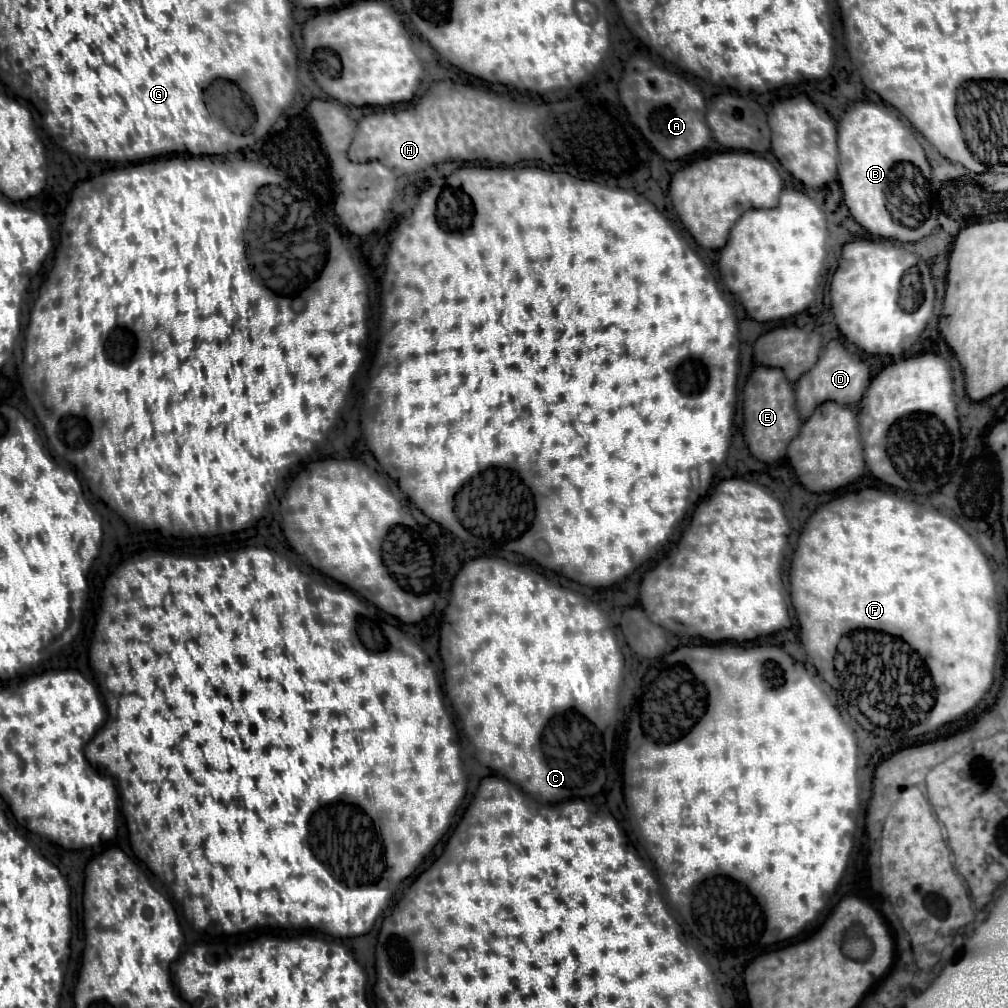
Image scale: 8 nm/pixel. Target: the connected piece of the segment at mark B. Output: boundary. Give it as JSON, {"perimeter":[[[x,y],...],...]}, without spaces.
{"perimeter":[[[869,101],[855,103],[839,121],[839,183],[843,189],[845,205],[849,207],[851,217],[865,227],[871,235],[883,239],[897,239],[901,243],[917,243],[923,237],[935,233],[933,221],[933,205],[929,185],[925,187],[925,179],[931,179],[931,167],[925,159],[925,151],[915,139],[913,131],[905,127],[905,123],[893,115],[889,107],[875,105]]]}

